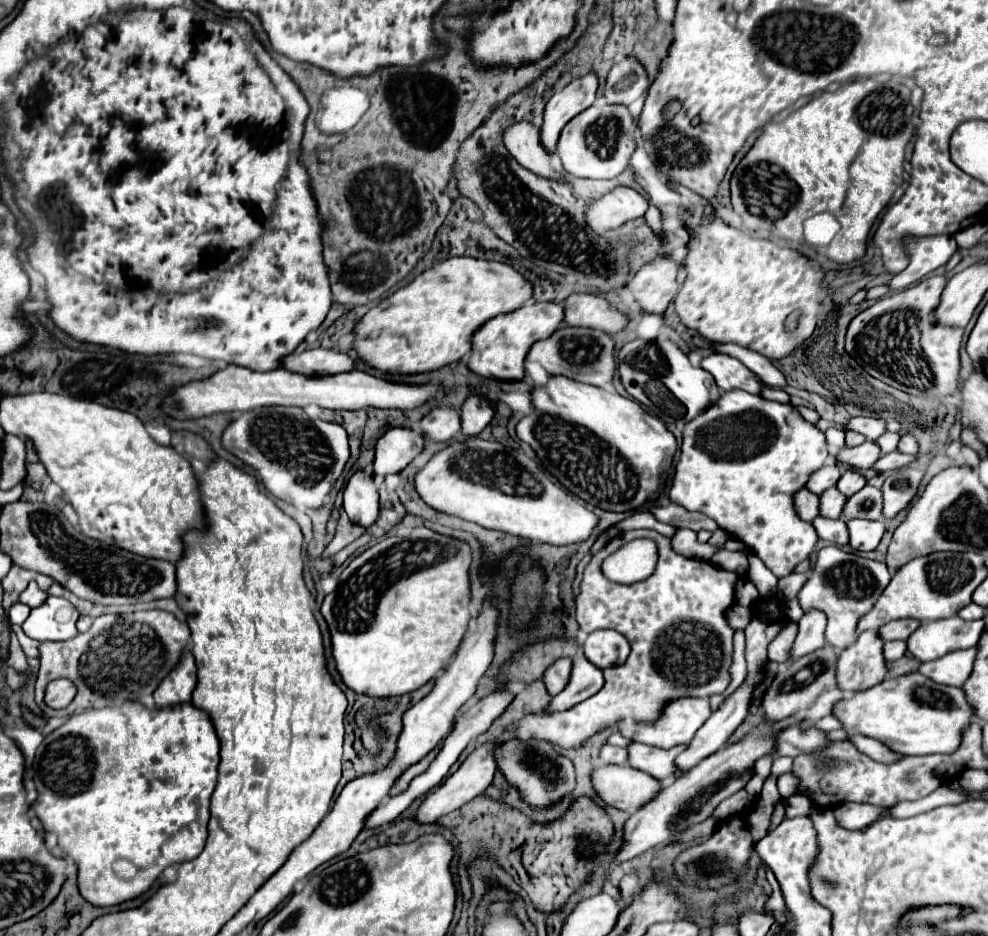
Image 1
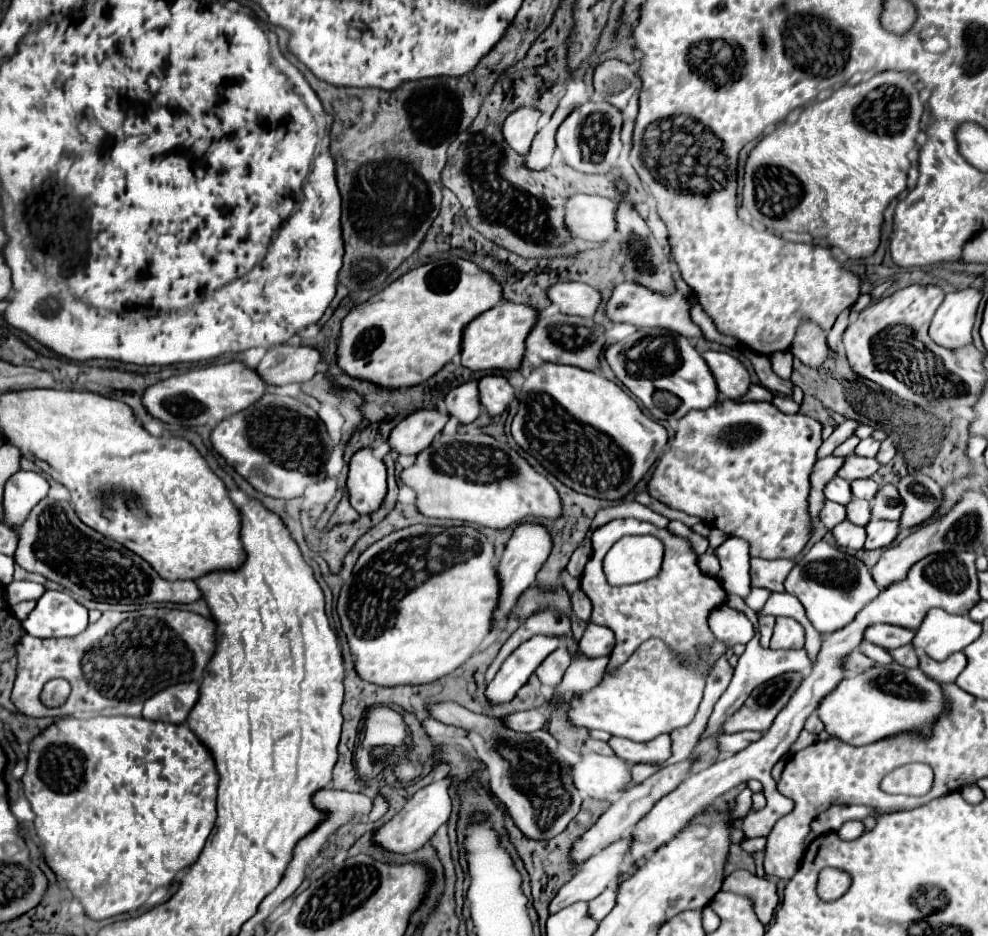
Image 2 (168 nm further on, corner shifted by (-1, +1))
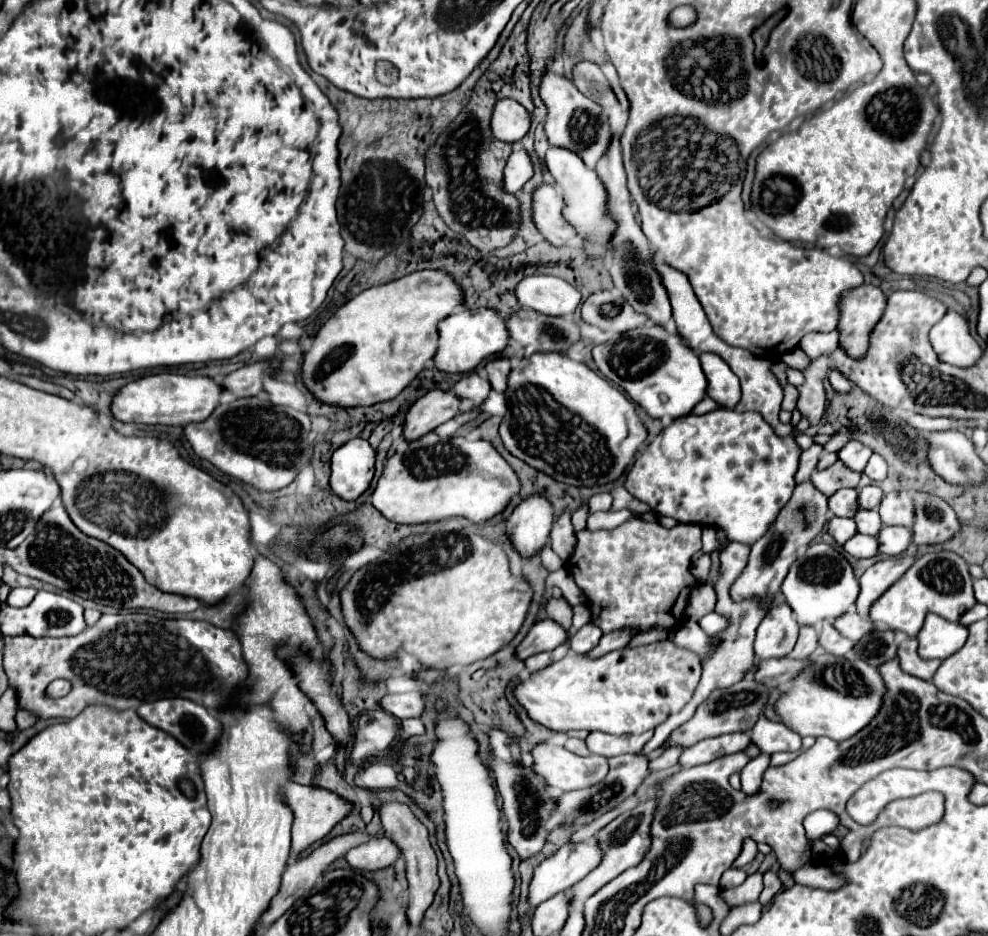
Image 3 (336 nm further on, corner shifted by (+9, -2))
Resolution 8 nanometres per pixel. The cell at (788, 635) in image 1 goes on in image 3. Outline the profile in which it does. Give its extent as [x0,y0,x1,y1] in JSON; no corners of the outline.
[755,603,799,659]

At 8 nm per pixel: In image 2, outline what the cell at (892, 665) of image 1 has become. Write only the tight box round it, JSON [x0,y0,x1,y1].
[845,650,877,676]

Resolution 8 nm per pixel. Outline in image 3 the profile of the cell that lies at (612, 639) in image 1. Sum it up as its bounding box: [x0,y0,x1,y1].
[569,625,601,653]

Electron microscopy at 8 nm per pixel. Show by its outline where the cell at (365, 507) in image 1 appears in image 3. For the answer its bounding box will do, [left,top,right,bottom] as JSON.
[331,439,375,501]

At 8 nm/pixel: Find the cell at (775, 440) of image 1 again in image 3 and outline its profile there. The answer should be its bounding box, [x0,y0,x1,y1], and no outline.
[623,409,801,545]

